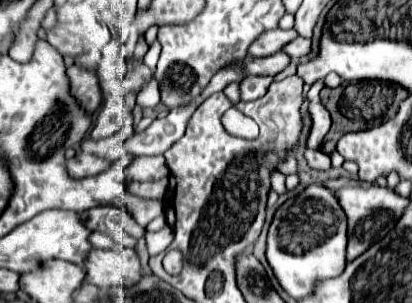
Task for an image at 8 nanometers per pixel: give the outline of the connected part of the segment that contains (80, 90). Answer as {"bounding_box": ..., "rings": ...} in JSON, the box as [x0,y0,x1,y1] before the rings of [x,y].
{"bounding_box":[66,64,102,114],"rings":[[[74,64],[68,68],[66,76],[70,80],[70,94],[76,96],[78,104],[82,106],[82,110],[86,110],[86,114],[94,114],[102,102],[96,74]]]}

